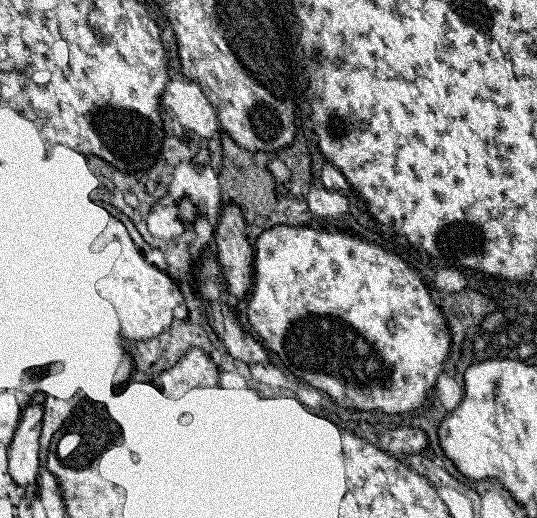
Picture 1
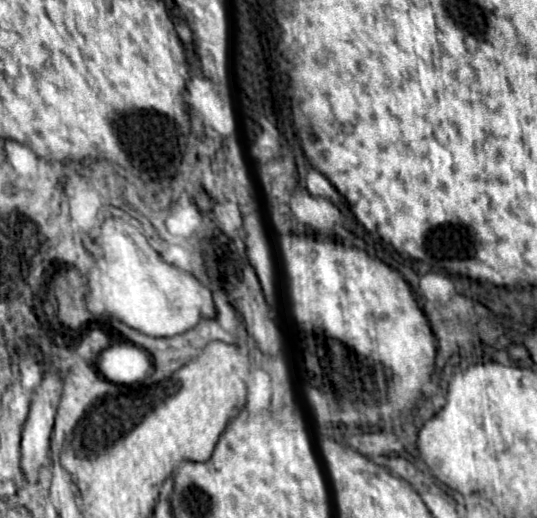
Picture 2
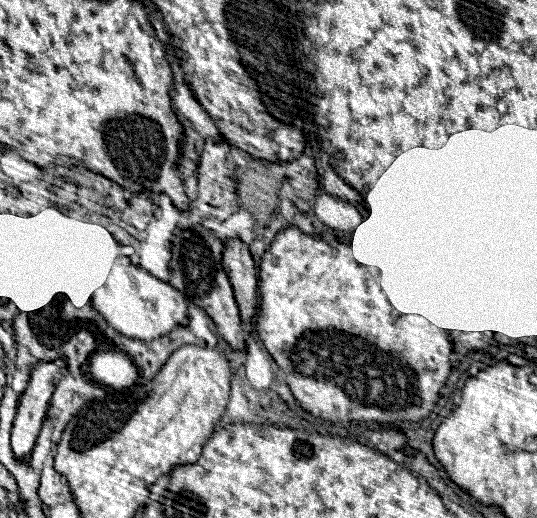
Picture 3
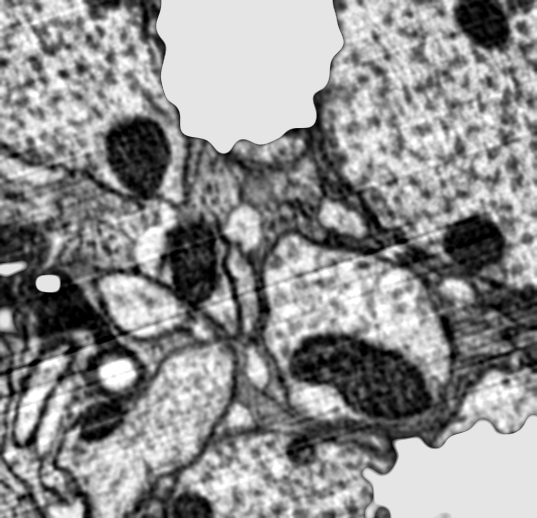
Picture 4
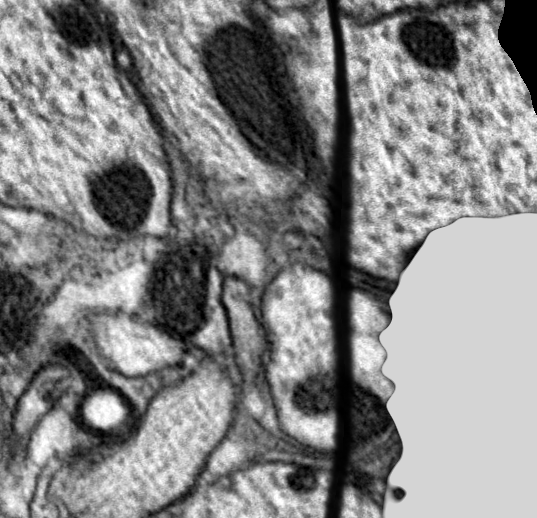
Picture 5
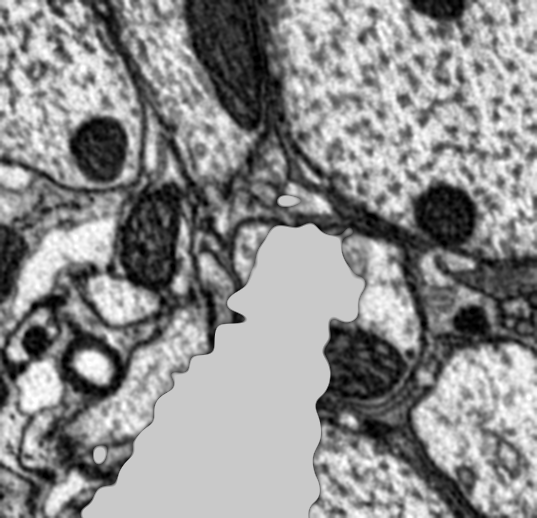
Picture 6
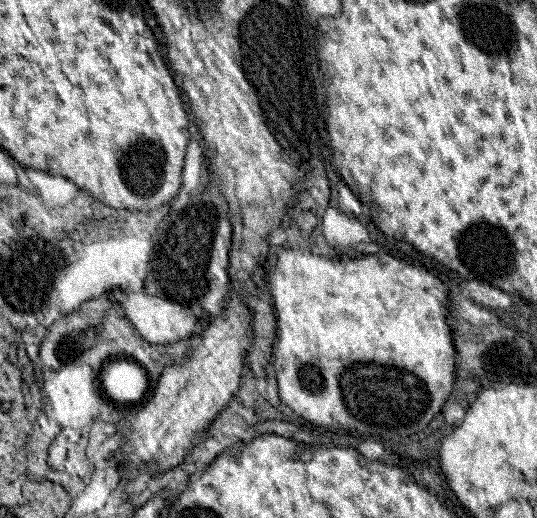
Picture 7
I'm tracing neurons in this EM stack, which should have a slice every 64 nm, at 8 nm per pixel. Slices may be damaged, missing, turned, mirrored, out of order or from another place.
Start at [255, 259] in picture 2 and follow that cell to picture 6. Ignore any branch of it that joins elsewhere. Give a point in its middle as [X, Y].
[223, 289]

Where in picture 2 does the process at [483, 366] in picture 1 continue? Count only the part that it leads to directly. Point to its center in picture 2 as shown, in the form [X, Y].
[512, 436]

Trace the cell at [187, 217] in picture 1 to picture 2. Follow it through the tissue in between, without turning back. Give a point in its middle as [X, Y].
[203, 201]

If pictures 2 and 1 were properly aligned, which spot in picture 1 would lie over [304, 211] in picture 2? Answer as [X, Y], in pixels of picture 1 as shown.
[322, 208]

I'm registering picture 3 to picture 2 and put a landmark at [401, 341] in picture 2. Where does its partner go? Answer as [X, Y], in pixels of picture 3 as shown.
[418, 338]

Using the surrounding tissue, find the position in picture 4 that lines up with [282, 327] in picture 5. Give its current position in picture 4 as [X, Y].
[281, 298]

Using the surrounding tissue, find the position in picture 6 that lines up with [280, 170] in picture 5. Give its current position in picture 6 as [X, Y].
[243, 118]

